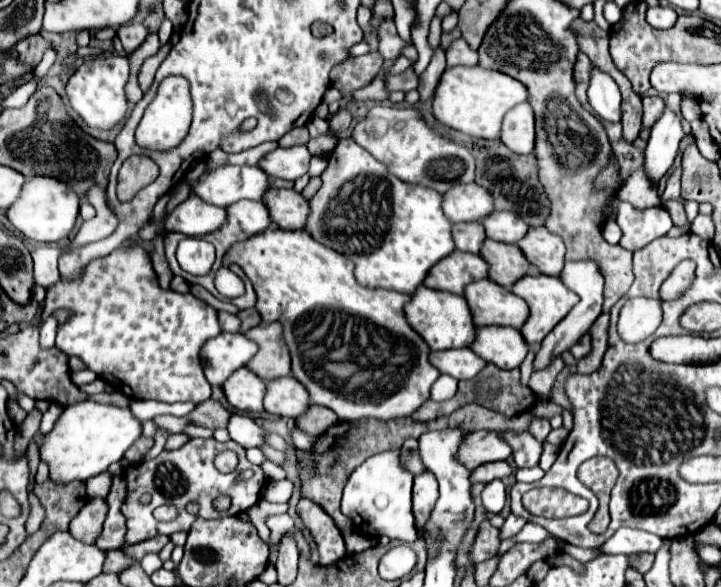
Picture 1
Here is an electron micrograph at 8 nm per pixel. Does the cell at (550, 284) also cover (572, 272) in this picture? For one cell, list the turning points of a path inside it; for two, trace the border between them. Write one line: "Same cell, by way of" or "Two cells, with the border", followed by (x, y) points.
Two cells, with the border (537, 349), (543, 342), (543, 339), (580, 301), (577, 293), (563, 285), (559, 275)

